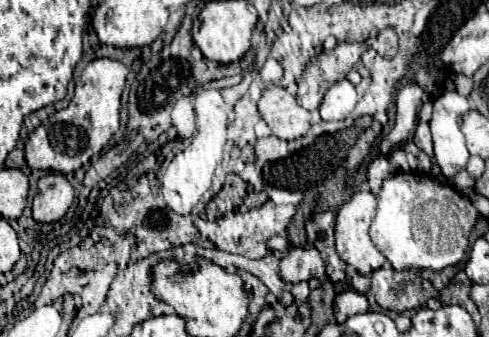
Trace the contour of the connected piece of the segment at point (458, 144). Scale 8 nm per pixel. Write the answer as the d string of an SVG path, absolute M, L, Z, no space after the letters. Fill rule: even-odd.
M444 91L434 101L434 111L430 119L434 157L446 179L452 179L460 169L466 167L468 149L460 123L470 109L472 105L458 91Z

